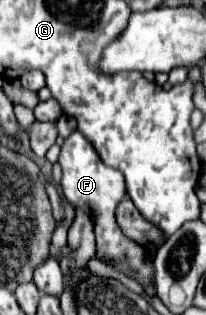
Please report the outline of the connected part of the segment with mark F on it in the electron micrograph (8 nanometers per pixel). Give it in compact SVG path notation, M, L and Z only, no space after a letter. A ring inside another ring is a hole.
M74 131L62 145L58 163L62 165L62 195L68 199L70 205L74 205L76 209L90 209L92 211L92 219L94 219L94 233L96 233L96 255L104 261L110 261L112 267L138 281L140 285L154 285L154 263L150 261L148 251L130 241L130 237L126 237L122 233L122 229L118 229L116 223L116 207L122 201L122 197L126 195L126 185L124 185L124 175L108 165L102 163L102 159L98 157L96 149L92 147L92 143L80 133Z

